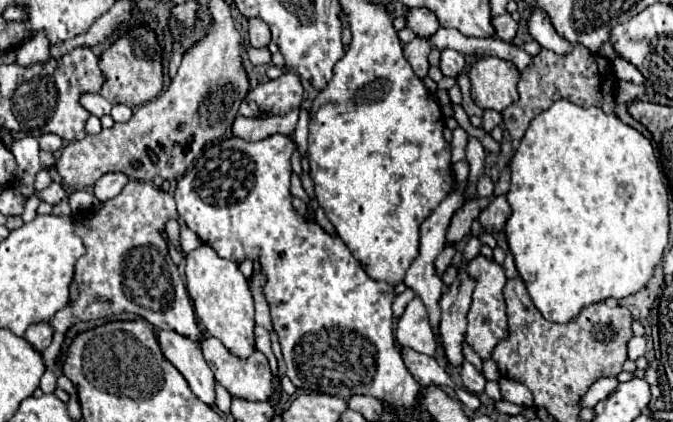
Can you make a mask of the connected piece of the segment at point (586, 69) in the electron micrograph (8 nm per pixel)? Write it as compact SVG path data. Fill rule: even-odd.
M573 43L573 51L565 53L565 55L557 55L557 53L551 53L549 49L541 49L531 59L531 65L521 71L517 89L521 95L519 101L509 105L503 111L503 123L505 123L505 129L509 131L515 147L521 141L531 119L535 115L547 111L559 99L569 99L571 103L575 103L579 107L595 105L595 107L603 109L605 113L613 113L613 109L617 107L617 103L615 103L617 77L611 69L611 61L601 53L591 53L589 49L585 49L579 43Z

